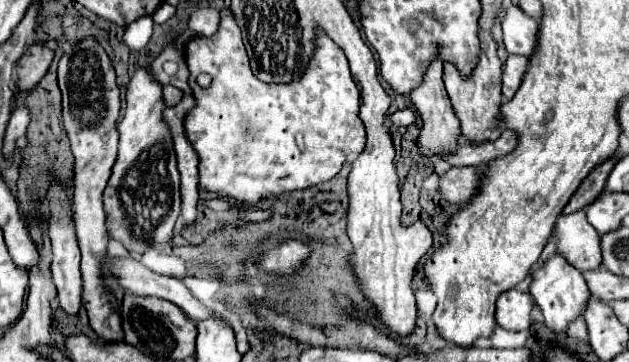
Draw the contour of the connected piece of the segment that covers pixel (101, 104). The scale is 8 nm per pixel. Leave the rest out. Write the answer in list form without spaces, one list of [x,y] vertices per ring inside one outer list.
[[[89,35],[75,45],[75,51],[71,55],[59,59],[57,81],[63,95],[63,125],[69,135],[71,151],[75,157],[73,213],[77,225],[77,239],[81,247],[83,303],[93,331],[107,341],[117,341],[121,337],[121,321],[115,297],[103,287],[99,279],[101,261],[107,255],[107,233],[101,195],[107,185],[107,179],[111,177],[111,167],[117,159],[119,143],[119,135],[115,129],[119,117],[119,87],[115,83],[115,69],[101,43]]]

